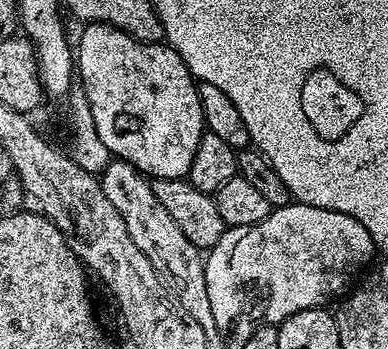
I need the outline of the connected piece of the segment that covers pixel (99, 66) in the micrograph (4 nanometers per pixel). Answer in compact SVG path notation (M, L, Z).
M84 24L80 32L80 45L77 43L74 48L74 68L78 73L78 84L84 88L85 96L88 99L90 113L93 114L94 126L97 127L98 136L102 140L111 155L118 160L130 162L139 172L143 172L149 178L157 180L183 180L190 170L190 162L194 162L194 150L198 150L198 142L205 134L204 115L202 114L202 102L198 98L196 89L197 81L190 74L186 62L169 48L167 43L157 42L148 44L144 40L135 40L130 34L118 30L109 24Z

